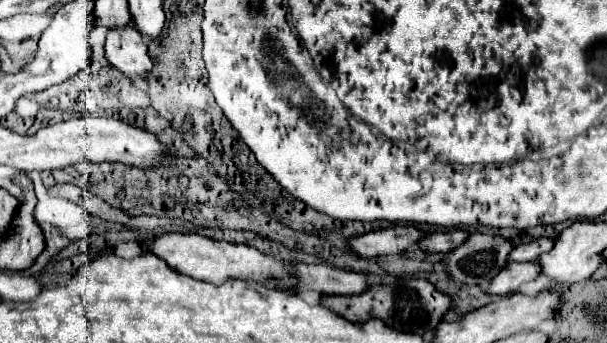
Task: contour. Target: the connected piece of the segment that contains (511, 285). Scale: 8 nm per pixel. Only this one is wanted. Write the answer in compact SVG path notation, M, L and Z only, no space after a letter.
M509 261L499 275L491 281L491 287L487 289L493 295L509 295L515 293L523 283L533 281L541 275L541 265L539 263L517 263Z

